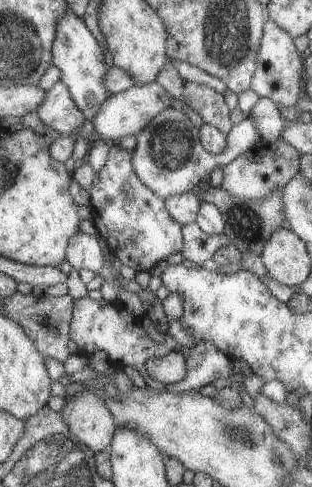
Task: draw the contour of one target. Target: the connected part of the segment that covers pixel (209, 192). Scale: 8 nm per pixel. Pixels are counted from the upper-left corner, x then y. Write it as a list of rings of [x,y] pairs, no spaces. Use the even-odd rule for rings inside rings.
[[[212,187],[201,190],[199,194],[201,194],[201,198],[198,198],[200,202],[213,204],[221,212],[225,222],[222,234],[227,238],[229,244],[235,246],[240,253],[253,252],[259,255],[271,234],[281,227],[281,222],[285,219],[279,189],[269,192],[261,200],[241,200],[223,192],[220,188]]]

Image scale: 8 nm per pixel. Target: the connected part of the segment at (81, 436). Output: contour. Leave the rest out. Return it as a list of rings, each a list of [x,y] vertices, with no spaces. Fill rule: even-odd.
[[[84,392],[69,398],[59,414],[69,430],[70,437],[85,451],[89,451],[90,457],[106,451],[111,445],[112,438],[115,436],[115,420],[103,400],[97,398],[93,392]]]

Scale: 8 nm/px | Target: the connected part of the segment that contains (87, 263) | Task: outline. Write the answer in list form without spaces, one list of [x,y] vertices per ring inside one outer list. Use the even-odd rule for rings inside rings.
[[[80,231],[68,242],[67,253],[64,258],[68,264],[71,264],[78,271],[85,269],[97,273],[103,264],[98,239],[85,236]]]

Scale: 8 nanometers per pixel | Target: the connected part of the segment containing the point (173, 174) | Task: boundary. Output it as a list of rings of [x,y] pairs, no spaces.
[[[164,109],[157,116],[153,116],[149,125],[140,133],[135,134],[132,167],[135,168],[140,182],[164,200],[190,192],[194,185],[211,174],[213,168],[229,165],[233,158],[255,146],[260,135],[257,126],[253,124],[253,118],[244,116],[235,128],[229,130],[227,139],[227,146],[220,154],[208,154],[200,146],[199,129],[193,126],[184,111]]]

